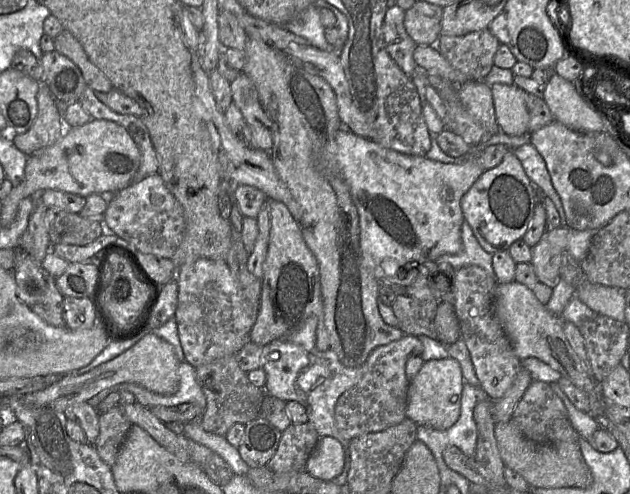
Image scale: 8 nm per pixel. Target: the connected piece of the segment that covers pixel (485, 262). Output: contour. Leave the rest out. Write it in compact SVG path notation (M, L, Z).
M466 220L461 225L461 250L456 254L441 255L436 262L447 264L454 270L465 266L479 266L489 275L493 275L492 255L486 252L476 239Z

